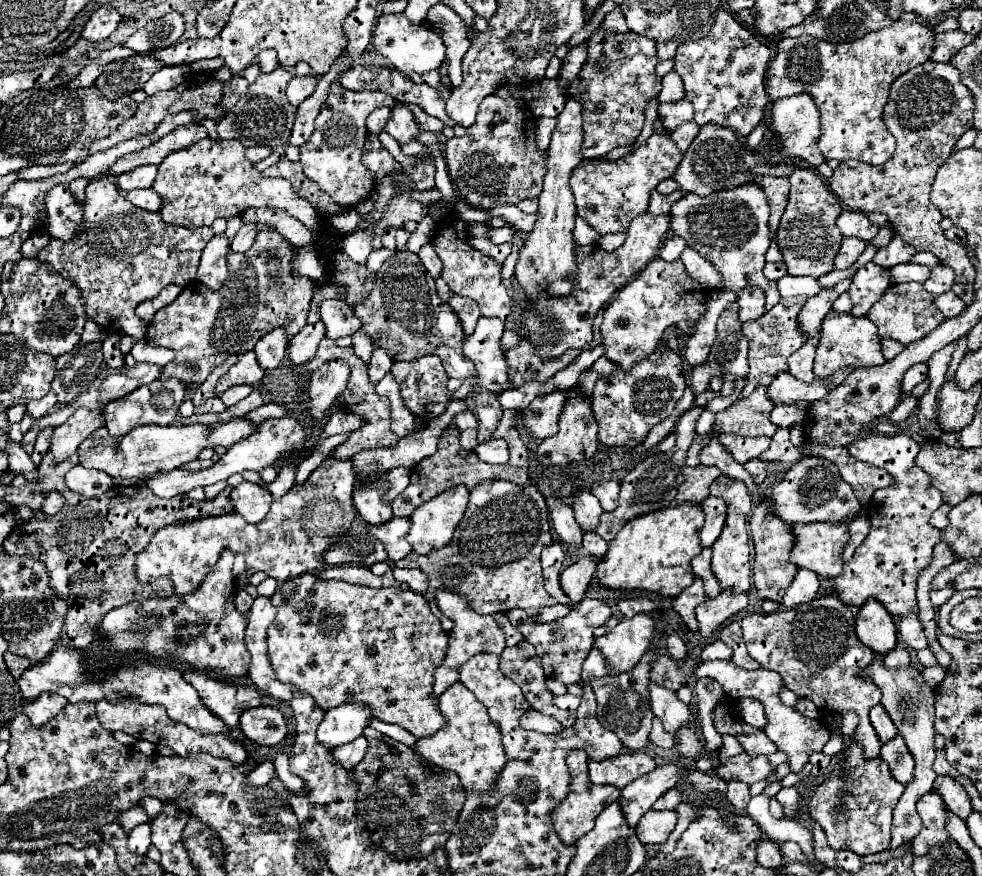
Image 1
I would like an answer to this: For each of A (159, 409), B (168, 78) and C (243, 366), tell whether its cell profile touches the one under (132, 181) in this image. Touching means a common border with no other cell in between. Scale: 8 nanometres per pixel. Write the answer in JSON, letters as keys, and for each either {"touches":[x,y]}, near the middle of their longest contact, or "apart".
{"A":"apart","B":"apart","C":"apart"}

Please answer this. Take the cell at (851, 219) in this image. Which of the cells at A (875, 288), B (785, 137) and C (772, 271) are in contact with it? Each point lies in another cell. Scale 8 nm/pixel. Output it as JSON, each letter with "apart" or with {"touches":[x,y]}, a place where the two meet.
{"A":"apart","B":"apart","C":"apart"}

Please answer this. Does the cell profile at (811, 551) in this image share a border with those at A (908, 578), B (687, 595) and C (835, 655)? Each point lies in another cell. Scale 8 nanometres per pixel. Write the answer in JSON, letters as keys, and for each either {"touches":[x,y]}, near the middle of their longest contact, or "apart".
{"A":{"touches":[839,572]},"B":"apart","C":"apart"}

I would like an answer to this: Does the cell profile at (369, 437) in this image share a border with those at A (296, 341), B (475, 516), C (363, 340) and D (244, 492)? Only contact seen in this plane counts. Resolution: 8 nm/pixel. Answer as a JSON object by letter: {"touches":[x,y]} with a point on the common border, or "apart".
{"A":{"touches":[316,350]},"B":"apart","C":{"touches":[357,355]},"D":"apart"}

